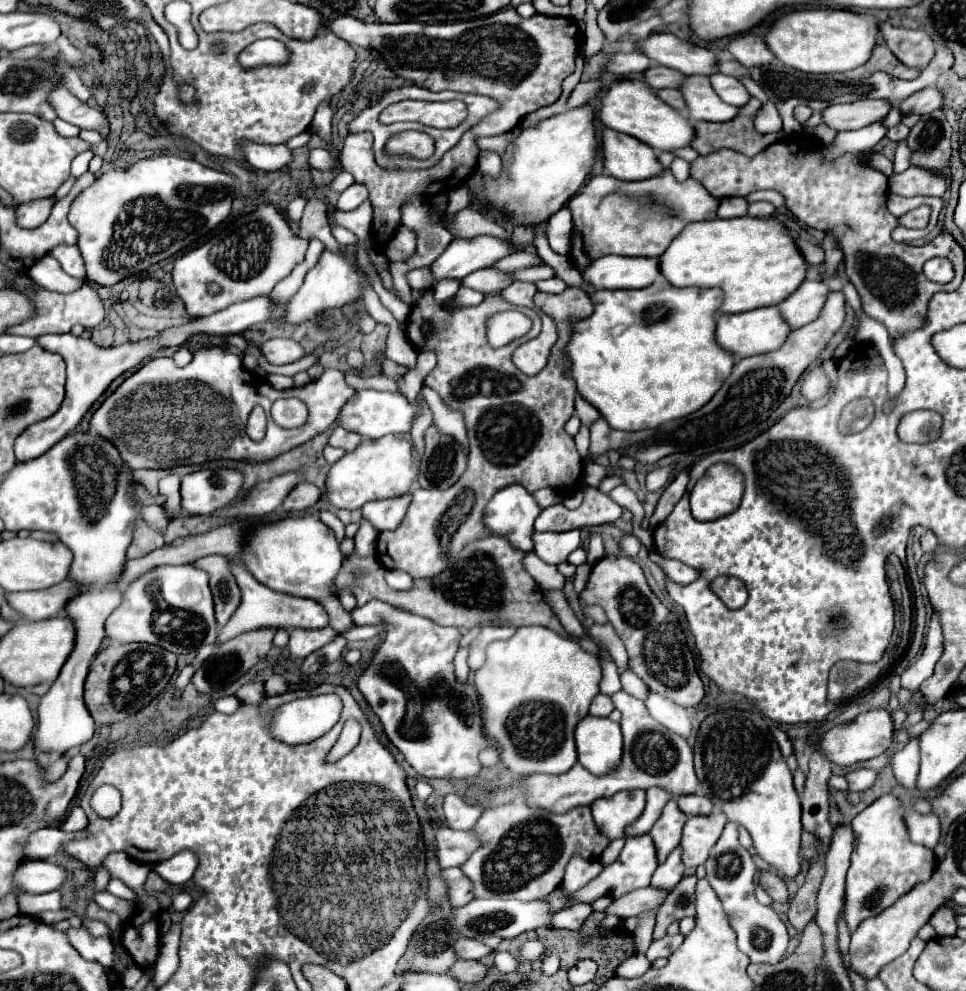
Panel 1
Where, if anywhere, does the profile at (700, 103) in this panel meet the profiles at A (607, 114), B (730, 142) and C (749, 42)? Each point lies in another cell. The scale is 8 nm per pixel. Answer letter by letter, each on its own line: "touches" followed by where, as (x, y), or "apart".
A: touches (688, 117)
B: touches (718, 122)
C: apart

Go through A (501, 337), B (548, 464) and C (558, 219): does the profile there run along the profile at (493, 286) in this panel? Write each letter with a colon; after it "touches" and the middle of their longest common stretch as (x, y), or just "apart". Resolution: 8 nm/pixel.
A: apart
B: touches (492, 293)
C: apart

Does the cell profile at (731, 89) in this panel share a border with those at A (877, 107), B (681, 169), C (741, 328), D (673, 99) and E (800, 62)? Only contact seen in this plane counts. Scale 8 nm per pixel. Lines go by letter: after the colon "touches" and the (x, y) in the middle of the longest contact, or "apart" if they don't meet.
A: apart
B: apart
C: apart
D: apart
E: apart

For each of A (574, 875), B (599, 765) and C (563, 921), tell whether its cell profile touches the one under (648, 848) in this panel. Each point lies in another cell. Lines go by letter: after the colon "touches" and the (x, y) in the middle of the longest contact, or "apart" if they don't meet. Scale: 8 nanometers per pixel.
A: touches (583, 887)
B: apart
C: touches (572, 904)

